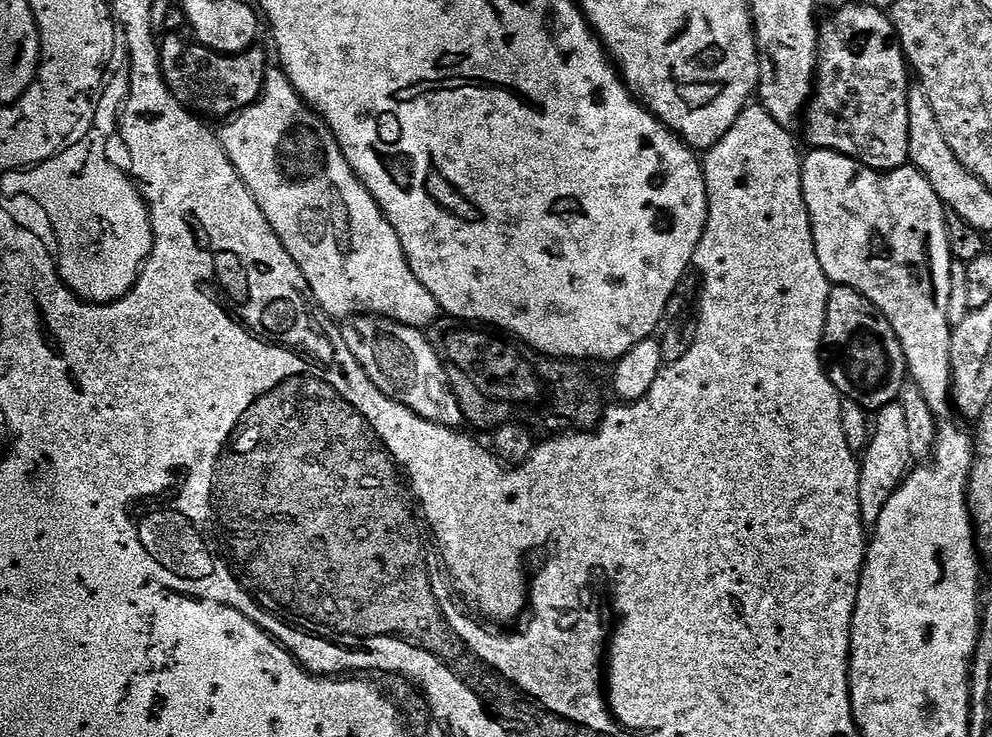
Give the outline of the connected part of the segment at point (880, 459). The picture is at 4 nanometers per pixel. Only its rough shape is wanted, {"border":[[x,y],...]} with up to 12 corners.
{"border":[[901,403],[875,413],[862,452],[860,513],[882,514],[913,458]]}

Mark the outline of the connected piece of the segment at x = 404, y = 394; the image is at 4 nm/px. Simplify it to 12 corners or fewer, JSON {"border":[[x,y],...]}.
{"border":[[382,316],[343,325],[374,386],[435,424],[464,411],[421,329]]}

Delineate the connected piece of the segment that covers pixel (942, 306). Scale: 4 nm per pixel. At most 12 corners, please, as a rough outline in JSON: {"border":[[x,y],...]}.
{"border":[[802,160],[822,270],[953,383],[944,201],[915,166]]}

